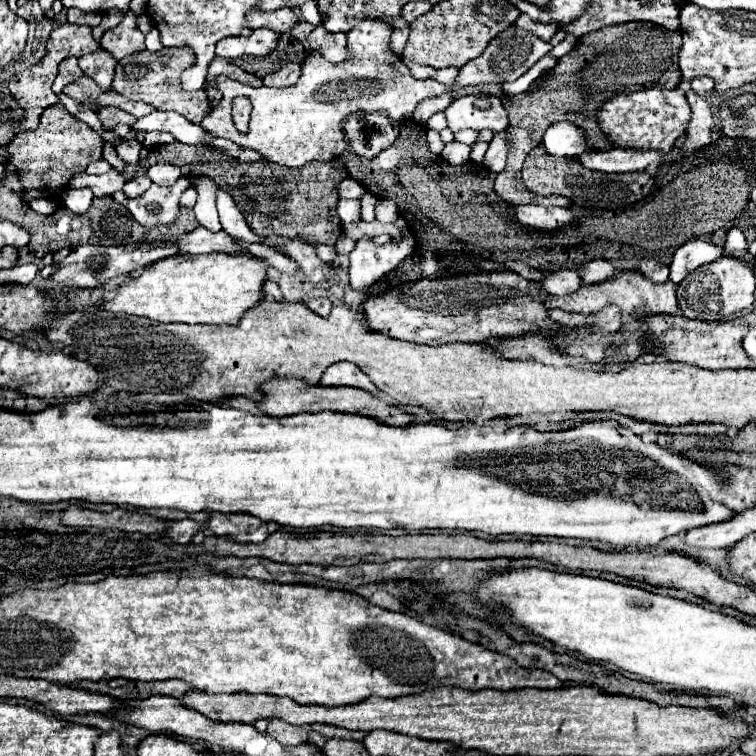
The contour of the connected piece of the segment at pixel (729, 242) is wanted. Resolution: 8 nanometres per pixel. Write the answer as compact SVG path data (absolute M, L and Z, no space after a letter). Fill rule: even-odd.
M731 229L727 233L727 239L725 239L725 249L733 249L733 251L743 251L747 247L747 241L743 237L743 233L739 229Z

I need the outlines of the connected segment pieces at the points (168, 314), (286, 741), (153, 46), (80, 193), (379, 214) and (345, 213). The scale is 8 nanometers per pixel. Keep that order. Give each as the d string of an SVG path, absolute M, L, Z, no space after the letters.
M175 255L165 257L145 269L129 275L117 289L115 297L103 299L105 311L143 315L155 321L235 325L243 311L261 299L267 263L253 255Z
M271 719L269 721L269 729L267 733L277 739L281 745L289 747L289 745L301 745L301 743L307 743L307 733L309 733L309 725L291 725L291 723L285 723L285 721L279 721L279 719Z
M155 27L145 35L145 43L147 43L147 49L149 49L151 53L157 53L157 51L163 49L163 45L161 45L161 37L159 37L159 31L157 31Z
M67 189L65 197L63 197L63 205L69 211L81 215L81 213L85 213L89 209L91 199L93 199L93 191L91 189Z
M389 199L379 200L375 207L375 216L379 222L393 223L399 217L398 206L393 201L389 201Z
M339 199L337 215L341 217L341 221L353 223L353 221L359 221L359 209L361 209L359 199Z

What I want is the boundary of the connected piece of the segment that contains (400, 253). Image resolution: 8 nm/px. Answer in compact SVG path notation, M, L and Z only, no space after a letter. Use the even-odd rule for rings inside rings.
M369 237L359 239L355 249L349 253L351 287L367 293L371 285L375 285L379 279L383 279L389 271L393 271L413 251L415 251L415 239L411 239L411 237L391 241L385 245L375 245L369 241Z

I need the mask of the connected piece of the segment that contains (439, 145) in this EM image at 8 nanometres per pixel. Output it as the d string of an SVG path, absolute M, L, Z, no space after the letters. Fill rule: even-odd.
M427 131L426 141L430 151L433 151L436 155L441 154L443 151L443 141L441 141L441 137L439 137L437 131Z

